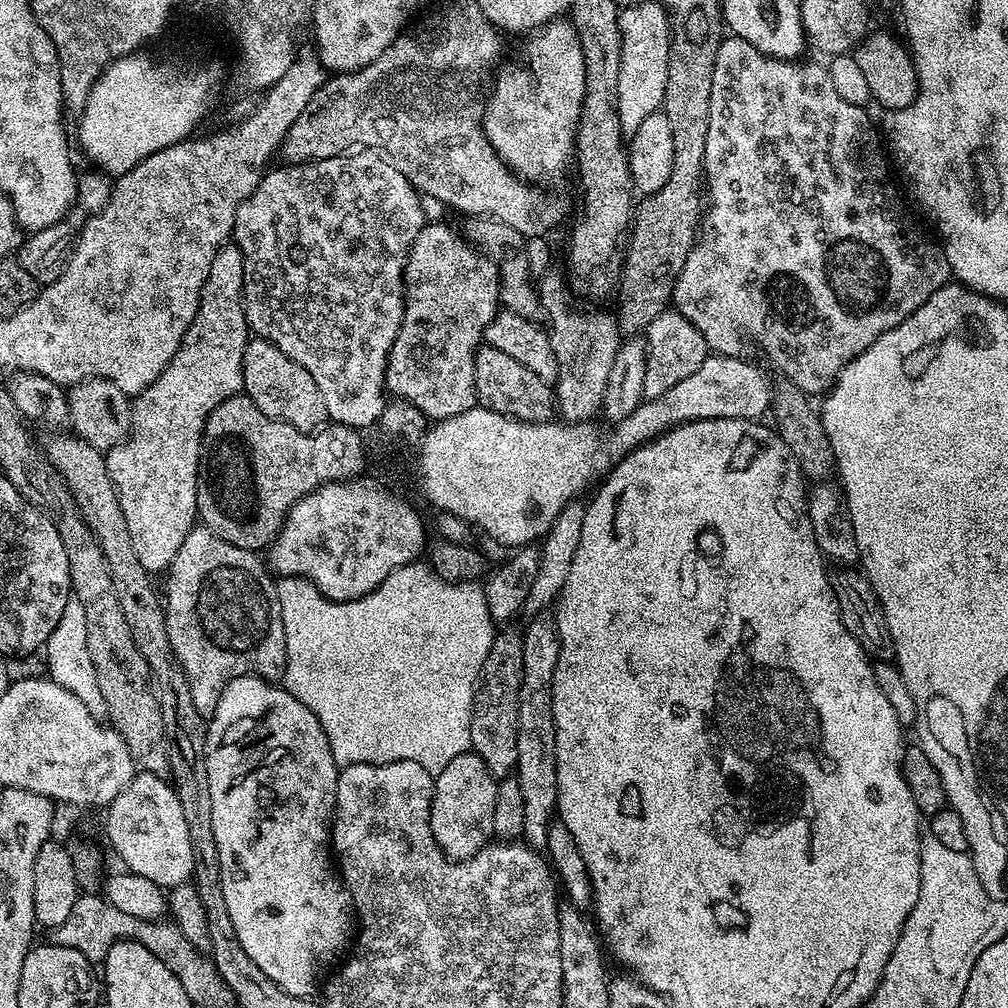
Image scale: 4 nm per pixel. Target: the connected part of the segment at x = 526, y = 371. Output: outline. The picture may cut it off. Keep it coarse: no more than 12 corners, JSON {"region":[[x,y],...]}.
{"region":[[476,350],[479,407],[535,421],[554,388],[522,362]]}

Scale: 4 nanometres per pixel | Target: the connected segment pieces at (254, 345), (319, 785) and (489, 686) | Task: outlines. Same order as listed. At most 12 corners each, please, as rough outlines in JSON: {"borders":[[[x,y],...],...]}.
{"borders":[[[263,338],[249,339],[243,395],[313,433],[328,420],[314,378]],[[229,680],[202,751],[222,898],[289,996],[354,928],[338,765],[287,688]],[[520,653],[488,654],[472,697],[471,751],[516,766]]]}

